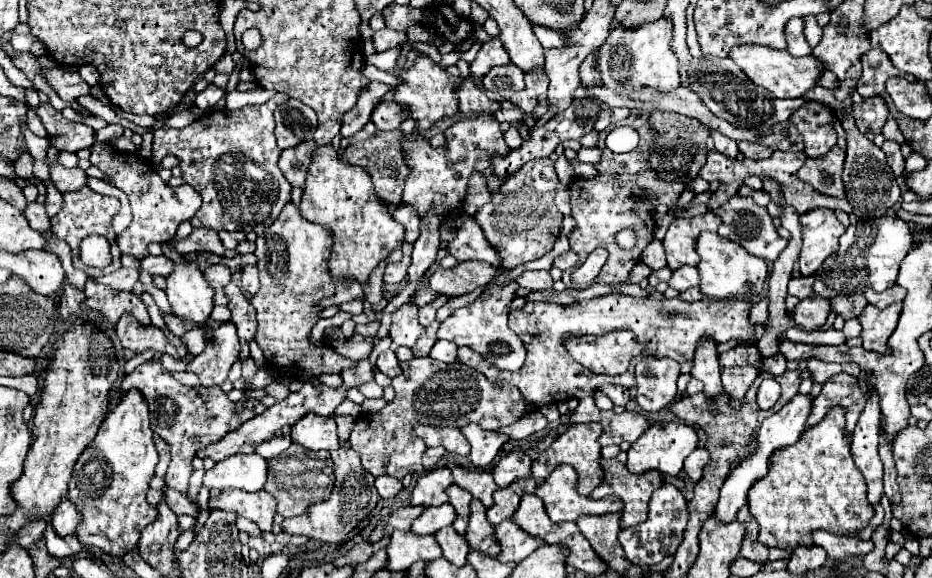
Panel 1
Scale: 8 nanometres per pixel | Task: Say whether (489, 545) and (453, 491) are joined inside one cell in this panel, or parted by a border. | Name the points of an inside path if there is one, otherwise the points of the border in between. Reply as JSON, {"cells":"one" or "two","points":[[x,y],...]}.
{"cells":"two","points":[[464,534],[466,533],[469,524],[470,504],[474,498]]}

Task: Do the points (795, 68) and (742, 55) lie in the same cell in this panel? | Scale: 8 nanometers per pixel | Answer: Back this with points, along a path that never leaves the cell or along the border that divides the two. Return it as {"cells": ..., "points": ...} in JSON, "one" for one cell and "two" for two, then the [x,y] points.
{"cells":"one","points":[[768,61]]}

